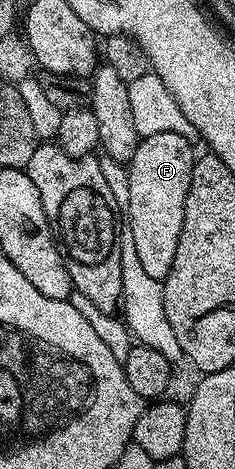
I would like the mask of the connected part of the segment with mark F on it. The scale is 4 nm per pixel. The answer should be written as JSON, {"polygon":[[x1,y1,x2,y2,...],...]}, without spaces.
{"polygon":[[163,132,141,138,136,145,134,155,127,162,130,185,130,201,126,210,126,227,133,236,135,255,146,275,163,282,173,266,178,239,181,238,182,223,185,221,185,201,189,193,190,179,193,175,196,151,191,138,177,135,174,132]]}

